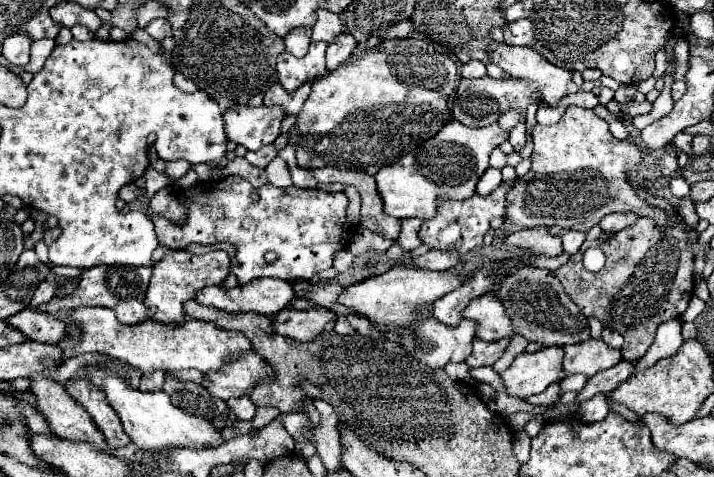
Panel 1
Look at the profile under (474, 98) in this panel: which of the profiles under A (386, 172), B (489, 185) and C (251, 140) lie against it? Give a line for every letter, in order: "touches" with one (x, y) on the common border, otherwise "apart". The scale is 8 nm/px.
A: touches (471, 126)
B: apart
C: apart

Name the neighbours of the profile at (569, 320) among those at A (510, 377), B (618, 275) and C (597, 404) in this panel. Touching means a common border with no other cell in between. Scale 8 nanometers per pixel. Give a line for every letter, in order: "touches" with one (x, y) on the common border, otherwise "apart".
A: touches (554, 345)
B: touches (569, 296)
C: apart

